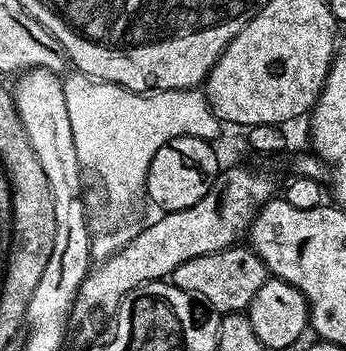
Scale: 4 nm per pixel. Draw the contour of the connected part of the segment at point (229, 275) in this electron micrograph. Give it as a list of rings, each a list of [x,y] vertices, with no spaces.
[[[233,245],[224,251],[206,253],[205,256],[182,261],[182,265],[172,271],[170,281],[197,300],[205,299],[200,301],[217,313],[244,313],[269,277],[267,264],[256,255],[251,246]]]

